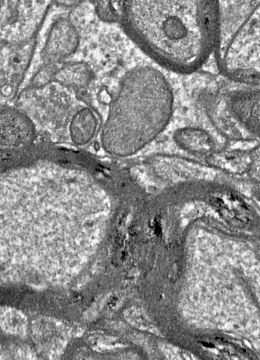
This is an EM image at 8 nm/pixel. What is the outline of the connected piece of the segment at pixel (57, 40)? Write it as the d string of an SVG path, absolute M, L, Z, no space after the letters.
M61 18L51 28L45 49L44 64L31 81L31 86L41 87L53 80L62 59L78 45L78 35L68 18Z

